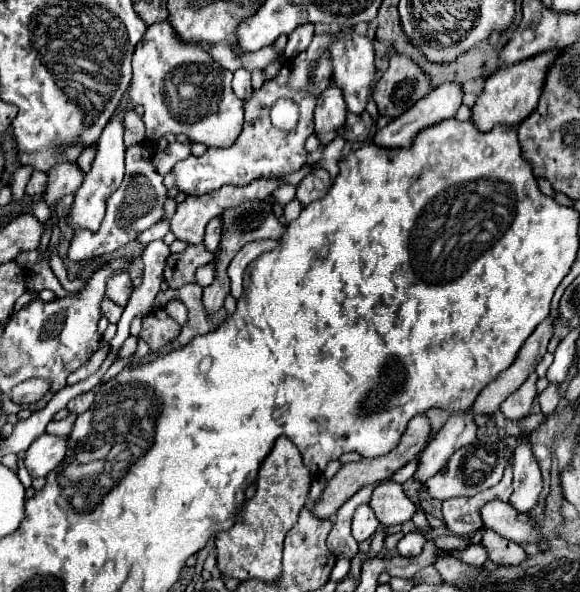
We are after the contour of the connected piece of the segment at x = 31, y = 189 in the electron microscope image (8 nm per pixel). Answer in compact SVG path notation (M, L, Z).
M34 171L28 185L26 185L26 195L34 197L34 195L42 195L44 193L44 187L46 187L46 173L42 171Z

